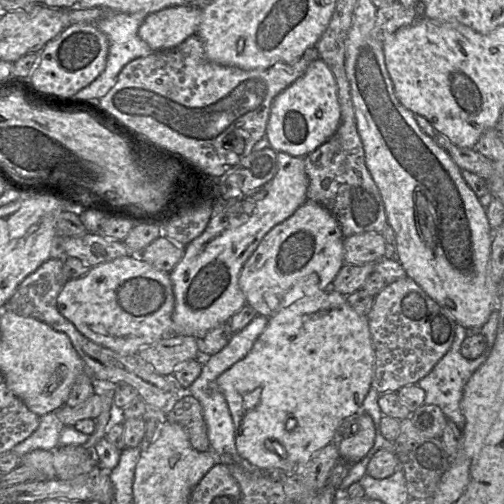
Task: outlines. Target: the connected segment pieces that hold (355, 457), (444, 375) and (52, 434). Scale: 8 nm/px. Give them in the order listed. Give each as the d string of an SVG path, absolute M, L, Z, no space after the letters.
M366 413L356 417L357 432L337 443L340 460L355 464L362 460L372 448L375 440L375 427L372 418Z
M456 323L454 340L448 352L438 361L438 363L433 367L433 369L430 371L428 375L423 377L416 383L425 392L424 404L426 405L432 404L438 406L443 412L443 414L445 415L445 417L447 418L447 420L454 422L461 431L465 426L465 417L461 410L461 399L462 399L463 388L467 383L467 381L469 380L469 378L472 376L472 374L487 359L493 347L493 345L486 346L484 352L473 360L468 360L464 358L460 352L461 344L464 341L464 339L472 333L472 331L478 331L478 330L469 330L463 327L462 325Z
M54 412L40 417L37 429L25 440L16 444L11 452L19 457L36 449L53 450L59 446L59 436L64 428Z

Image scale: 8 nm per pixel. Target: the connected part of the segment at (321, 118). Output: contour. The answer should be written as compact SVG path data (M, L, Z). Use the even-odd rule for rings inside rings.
M318 58L309 64L302 76L273 99L265 136L275 151L304 158L330 139L340 123L335 78L324 61Z

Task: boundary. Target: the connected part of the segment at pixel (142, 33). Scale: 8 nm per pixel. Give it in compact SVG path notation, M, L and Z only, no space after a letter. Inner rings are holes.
M193 5L172 6L149 14L138 30L138 36L152 51L165 50L179 45L186 38L197 34L201 21L201 8Z

